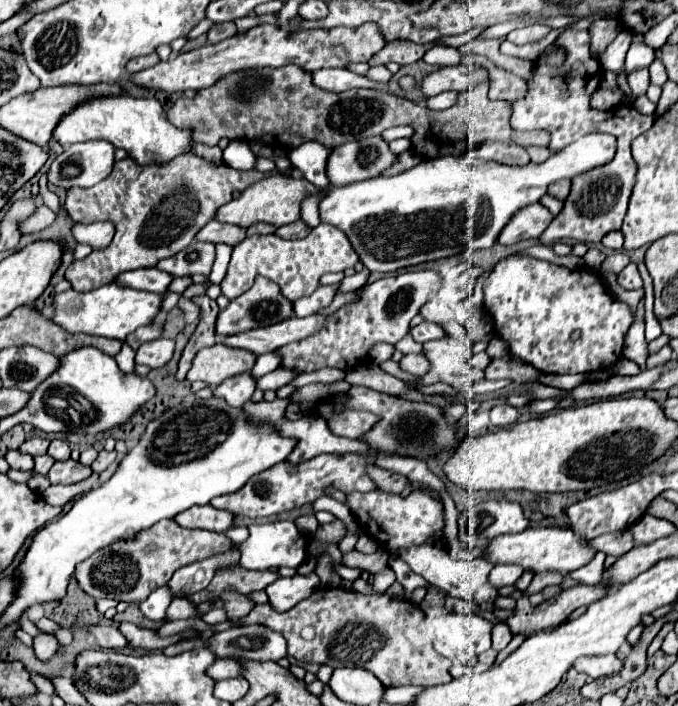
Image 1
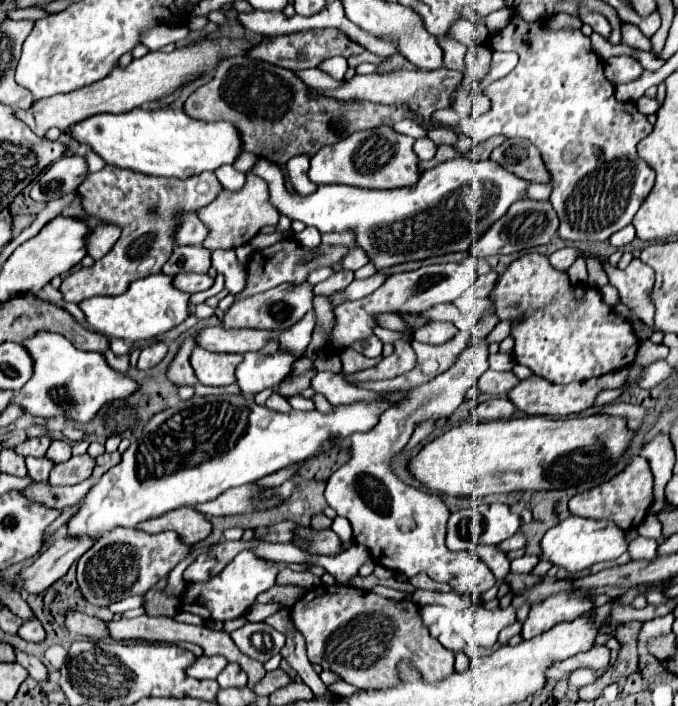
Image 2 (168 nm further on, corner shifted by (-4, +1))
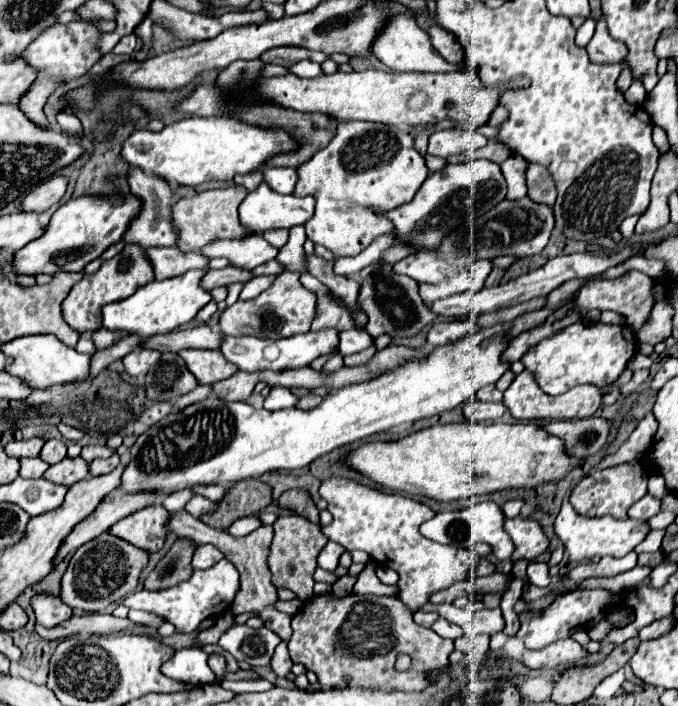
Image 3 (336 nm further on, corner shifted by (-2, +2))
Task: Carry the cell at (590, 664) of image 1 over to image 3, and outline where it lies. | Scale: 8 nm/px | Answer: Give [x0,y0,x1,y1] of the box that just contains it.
[521,640,587,668]

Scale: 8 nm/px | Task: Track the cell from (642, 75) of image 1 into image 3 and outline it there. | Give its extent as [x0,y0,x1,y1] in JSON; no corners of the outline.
[587,20,625,64]

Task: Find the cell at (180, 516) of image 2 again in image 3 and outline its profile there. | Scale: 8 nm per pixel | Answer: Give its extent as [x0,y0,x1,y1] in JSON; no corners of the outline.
[109,504,169,552]

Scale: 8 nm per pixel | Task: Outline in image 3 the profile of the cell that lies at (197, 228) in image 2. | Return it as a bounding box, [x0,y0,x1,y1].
[123,168,177,248]

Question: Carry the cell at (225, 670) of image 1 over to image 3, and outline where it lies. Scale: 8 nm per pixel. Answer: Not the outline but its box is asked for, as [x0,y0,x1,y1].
[161,646,217,686]

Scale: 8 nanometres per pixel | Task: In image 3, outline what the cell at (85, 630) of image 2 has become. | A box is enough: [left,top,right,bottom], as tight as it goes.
[31,594,73,628]

